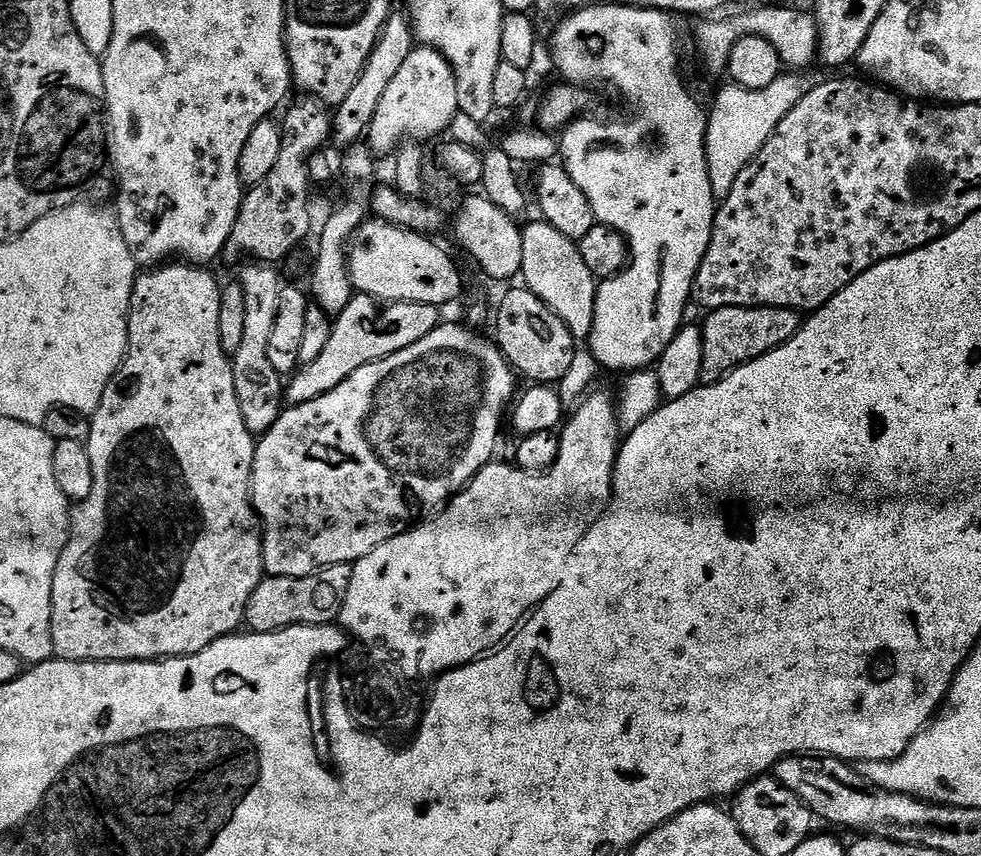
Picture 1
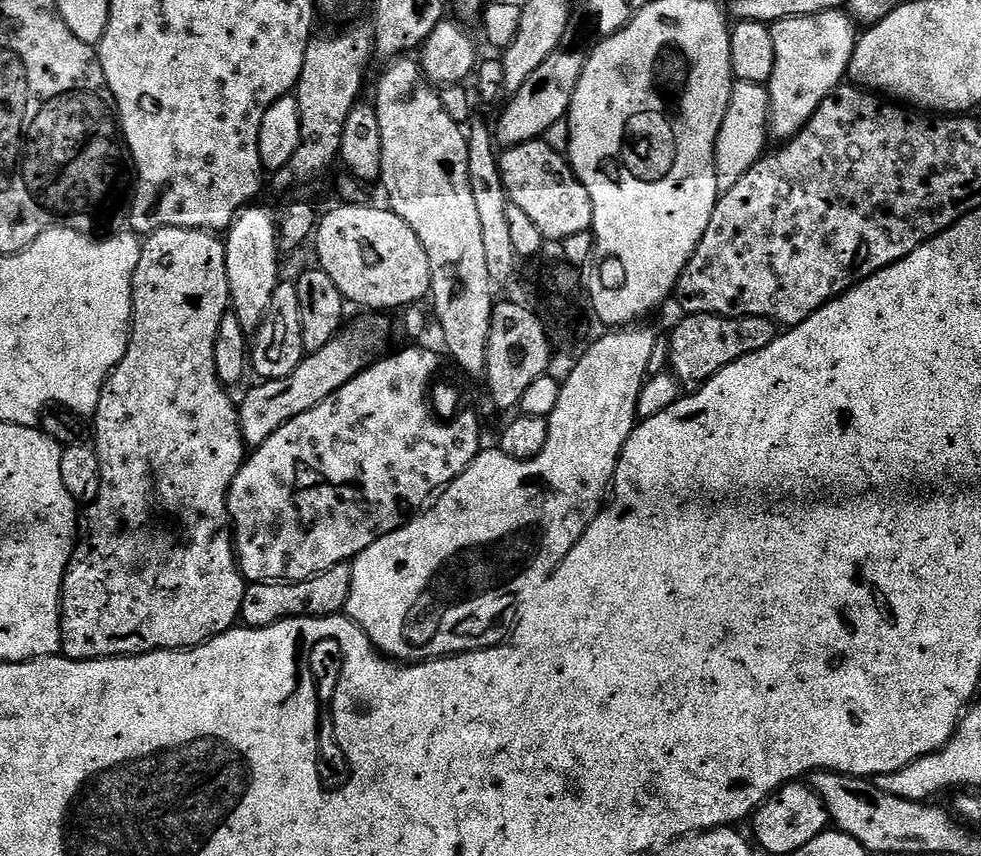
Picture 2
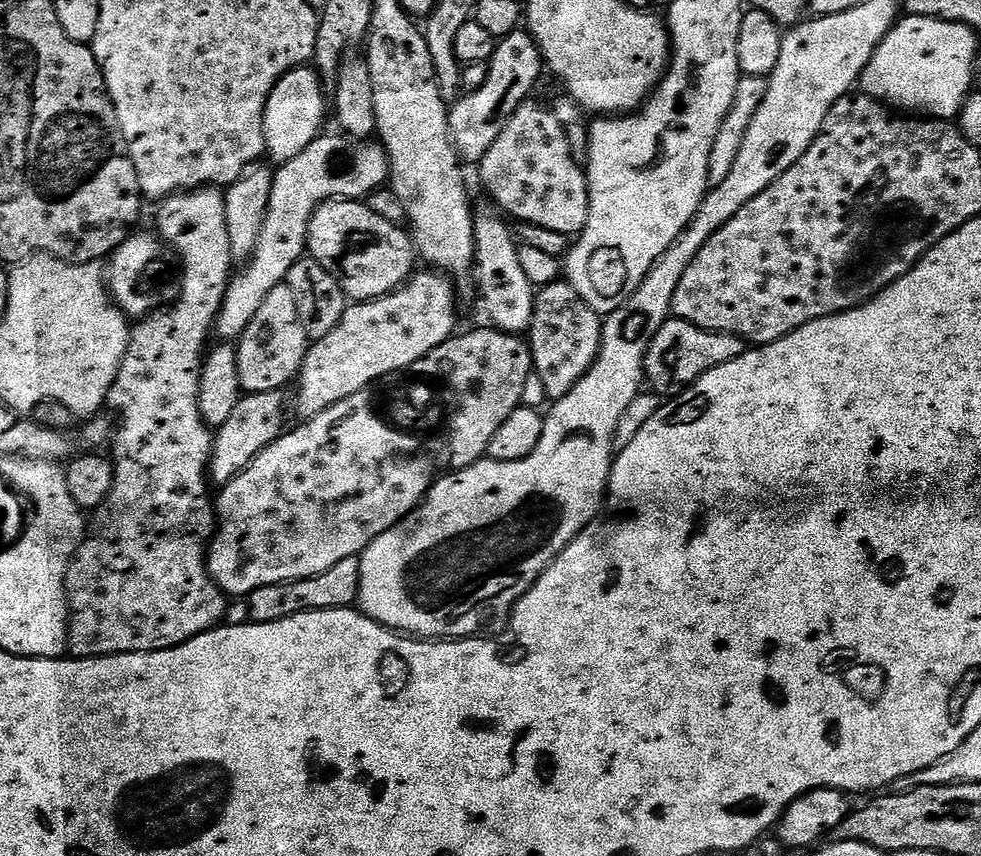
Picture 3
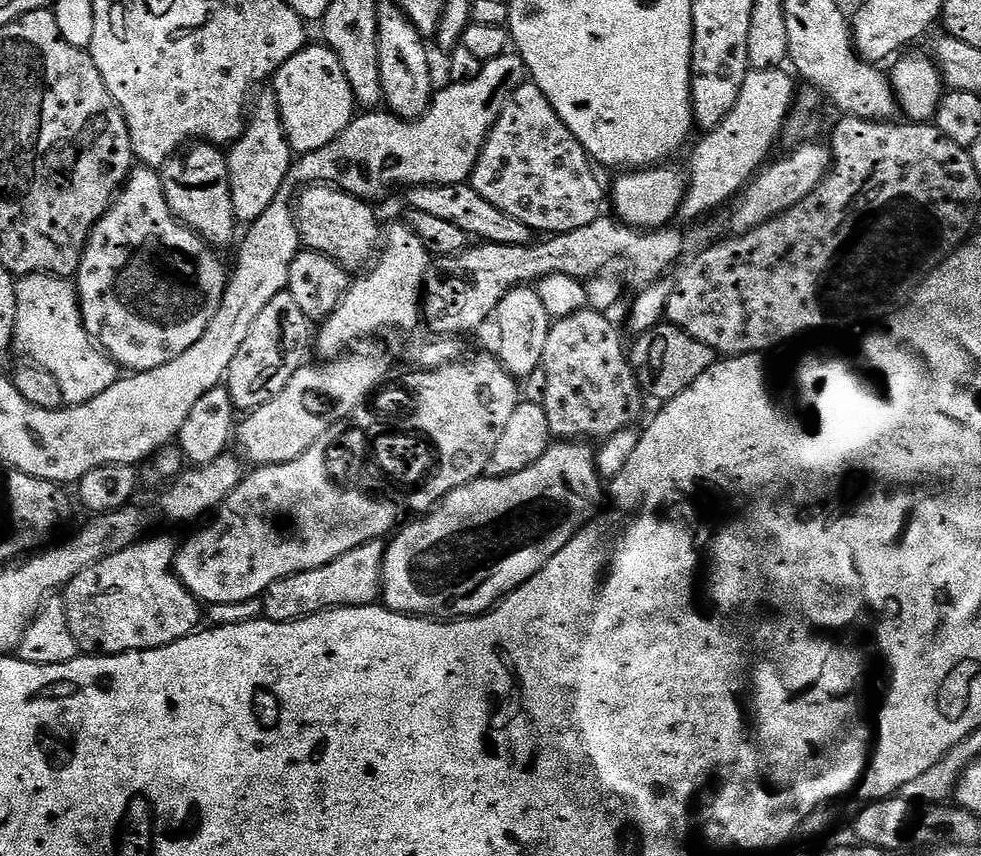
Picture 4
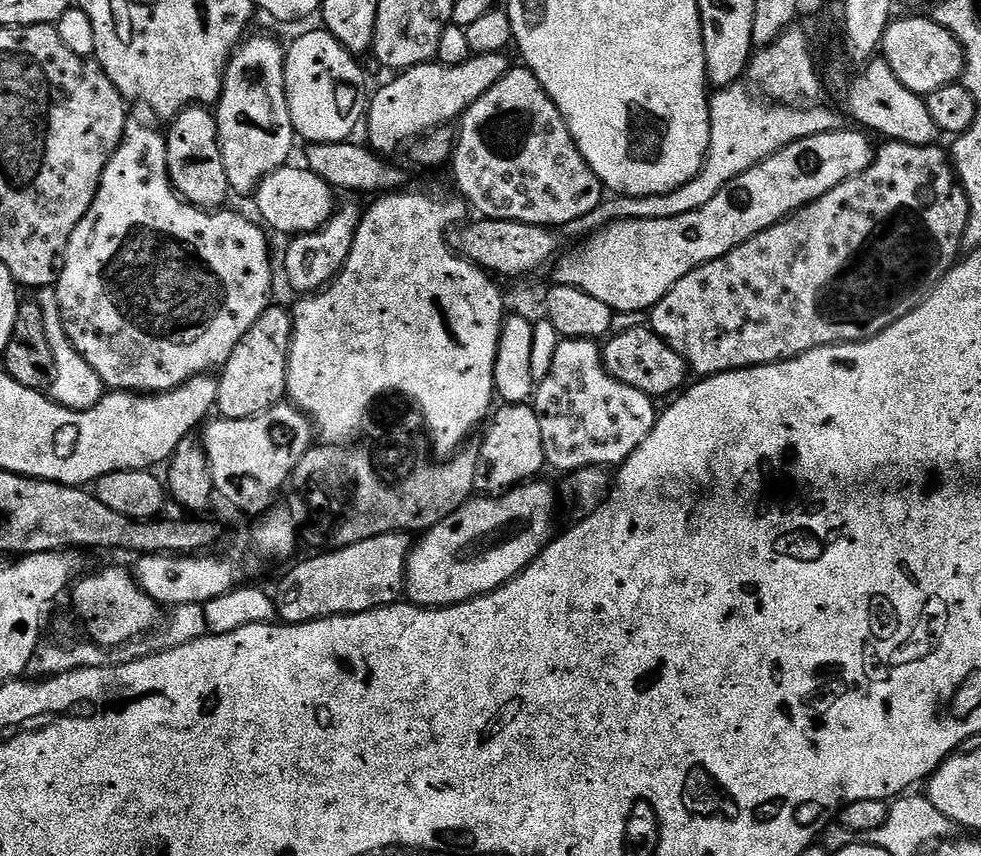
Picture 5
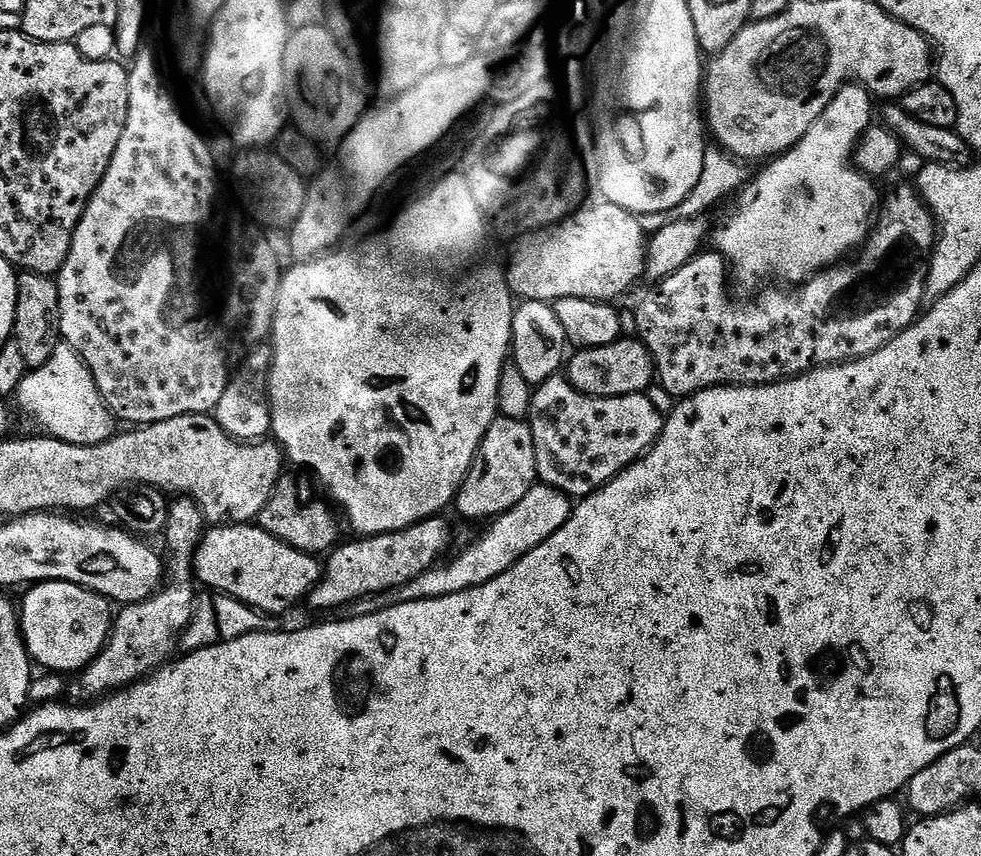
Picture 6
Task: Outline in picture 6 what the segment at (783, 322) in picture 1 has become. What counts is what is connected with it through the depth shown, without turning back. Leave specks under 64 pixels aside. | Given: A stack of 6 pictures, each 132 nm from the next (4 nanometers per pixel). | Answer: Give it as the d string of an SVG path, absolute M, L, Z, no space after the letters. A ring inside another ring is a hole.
M621 338L610 346L581 348L573 353L566 364L566 378L587 396L629 396L635 392L644 394L657 379L656 364L652 361L650 350L639 338Z

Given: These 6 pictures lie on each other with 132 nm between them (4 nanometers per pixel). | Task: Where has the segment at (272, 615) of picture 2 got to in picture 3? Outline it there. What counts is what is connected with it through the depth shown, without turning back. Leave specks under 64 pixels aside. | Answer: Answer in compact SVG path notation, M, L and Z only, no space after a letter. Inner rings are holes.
M346 558L338 562L338 566L330 566L322 574L305 580L290 580L286 584L271 584L254 590L246 597L248 619L253 624L278 622L282 618L290 618L303 612L318 610L334 610L350 608L357 603L360 595L360 558Z

